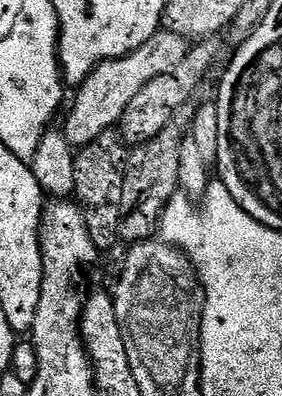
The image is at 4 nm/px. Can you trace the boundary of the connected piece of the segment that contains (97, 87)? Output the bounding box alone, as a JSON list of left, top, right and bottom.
[62,30,189,149]

